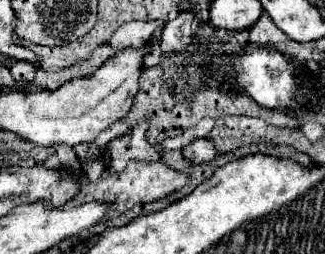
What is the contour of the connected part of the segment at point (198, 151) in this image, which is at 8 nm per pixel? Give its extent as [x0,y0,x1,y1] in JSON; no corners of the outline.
[183,139,217,163]

